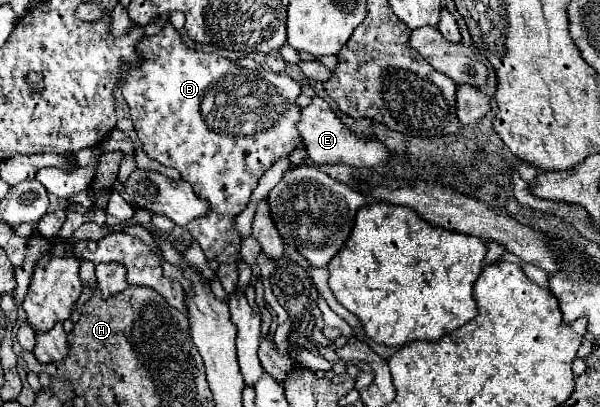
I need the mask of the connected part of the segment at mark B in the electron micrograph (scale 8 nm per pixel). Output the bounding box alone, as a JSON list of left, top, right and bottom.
[121,20,301,264]

